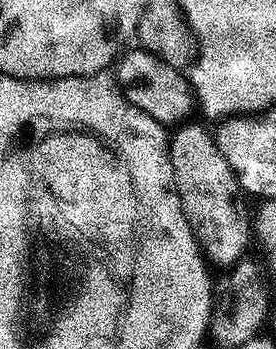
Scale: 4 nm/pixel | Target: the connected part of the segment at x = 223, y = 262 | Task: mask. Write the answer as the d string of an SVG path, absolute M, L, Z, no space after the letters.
M189 120L171 131L168 159L172 161L172 175L182 212L205 259L213 267L235 266L245 257L248 238L250 242L250 218L244 215L244 206L240 203L241 188L215 137L209 131L207 134L196 120Z

